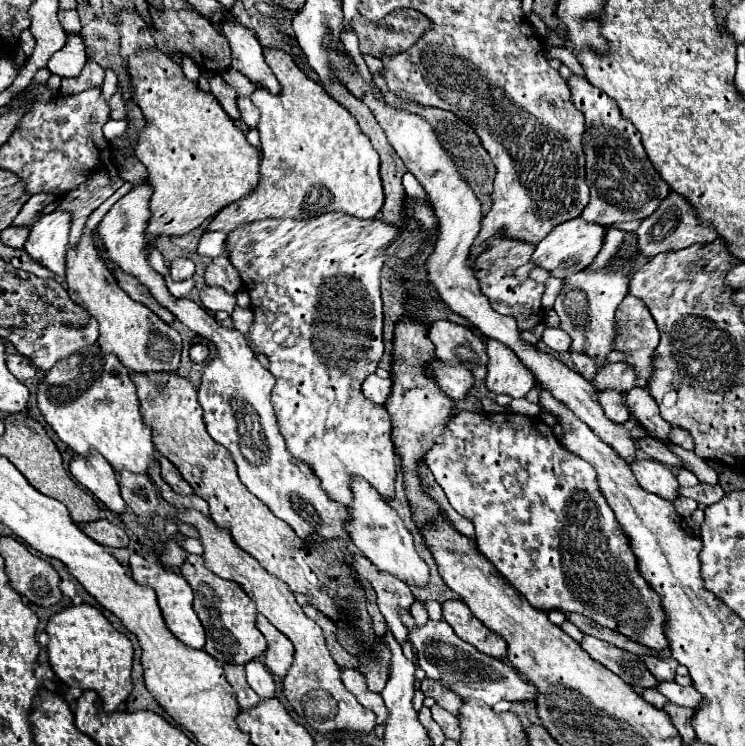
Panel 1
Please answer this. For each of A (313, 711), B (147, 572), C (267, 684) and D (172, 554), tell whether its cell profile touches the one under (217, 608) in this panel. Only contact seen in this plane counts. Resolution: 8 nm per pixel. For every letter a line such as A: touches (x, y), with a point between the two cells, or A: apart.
A: touches (231, 581)
B: touches (193, 608)
C: touches (253, 659)
D: touches (182, 563)

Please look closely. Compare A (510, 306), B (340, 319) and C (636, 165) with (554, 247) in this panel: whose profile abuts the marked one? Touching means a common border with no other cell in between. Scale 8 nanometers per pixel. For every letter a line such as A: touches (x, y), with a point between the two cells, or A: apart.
A: touches (531, 257)
B: apart
C: touches (592, 221)

